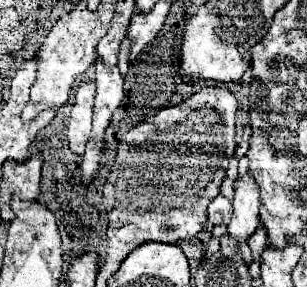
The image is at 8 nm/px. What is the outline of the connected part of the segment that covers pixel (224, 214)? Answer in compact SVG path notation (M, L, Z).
M218 194L218 196L210 202L210 206L208 206L208 214L210 214L208 220L210 220L214 226L218 226L218 224L228 224L228 222L230 222L230 216L232 216L232 204L230 204L230 200L224 198L222 194Z

